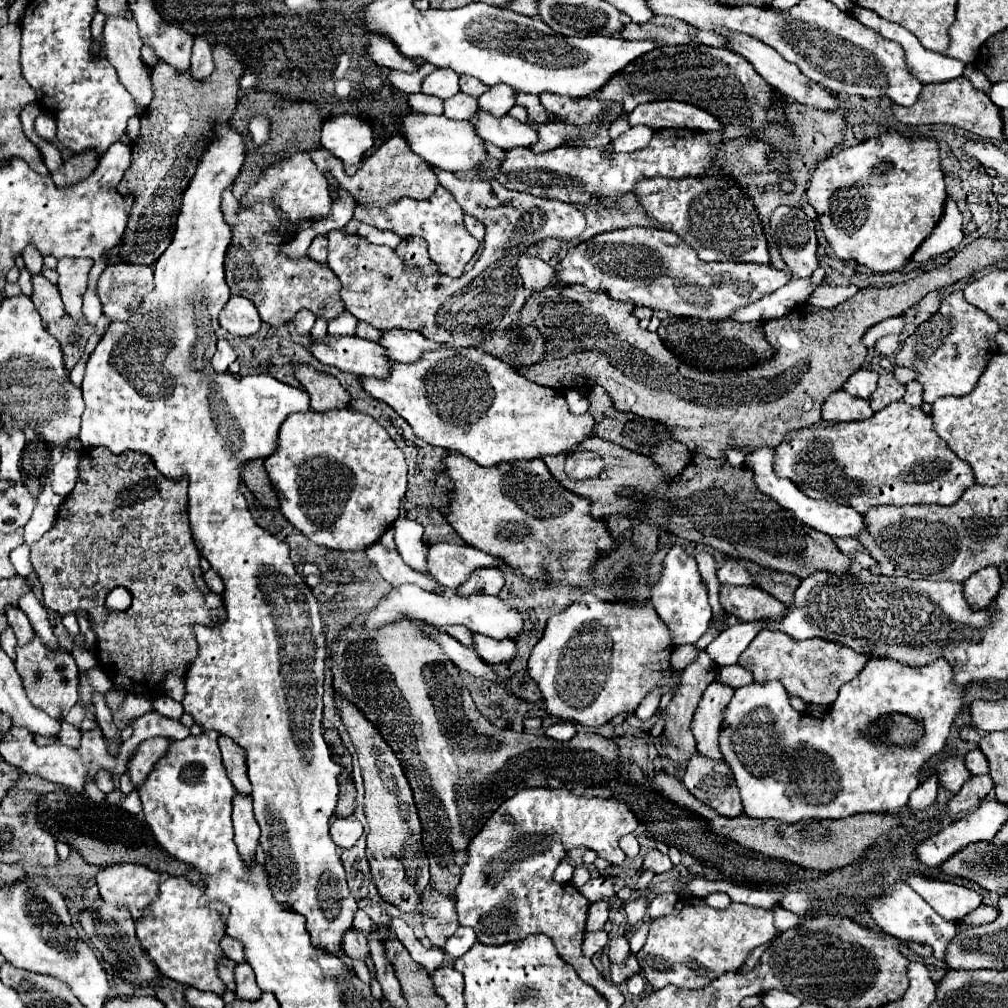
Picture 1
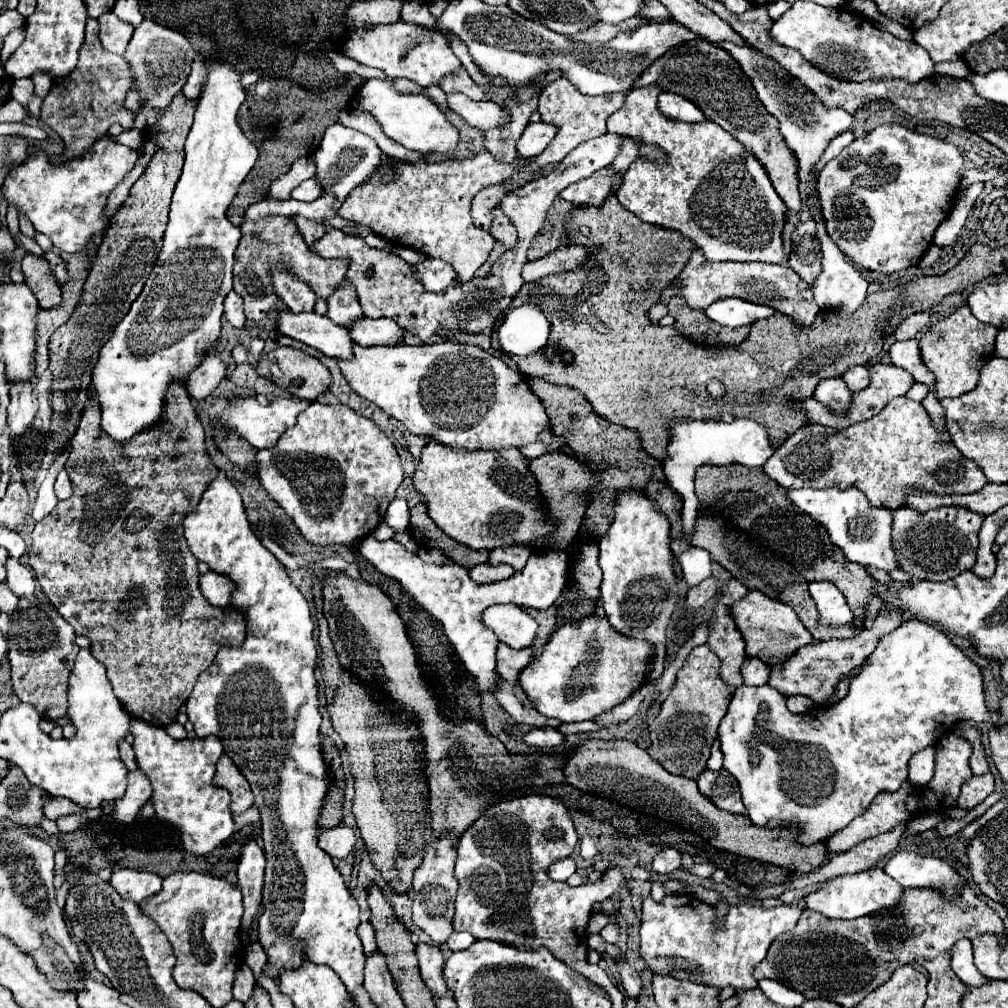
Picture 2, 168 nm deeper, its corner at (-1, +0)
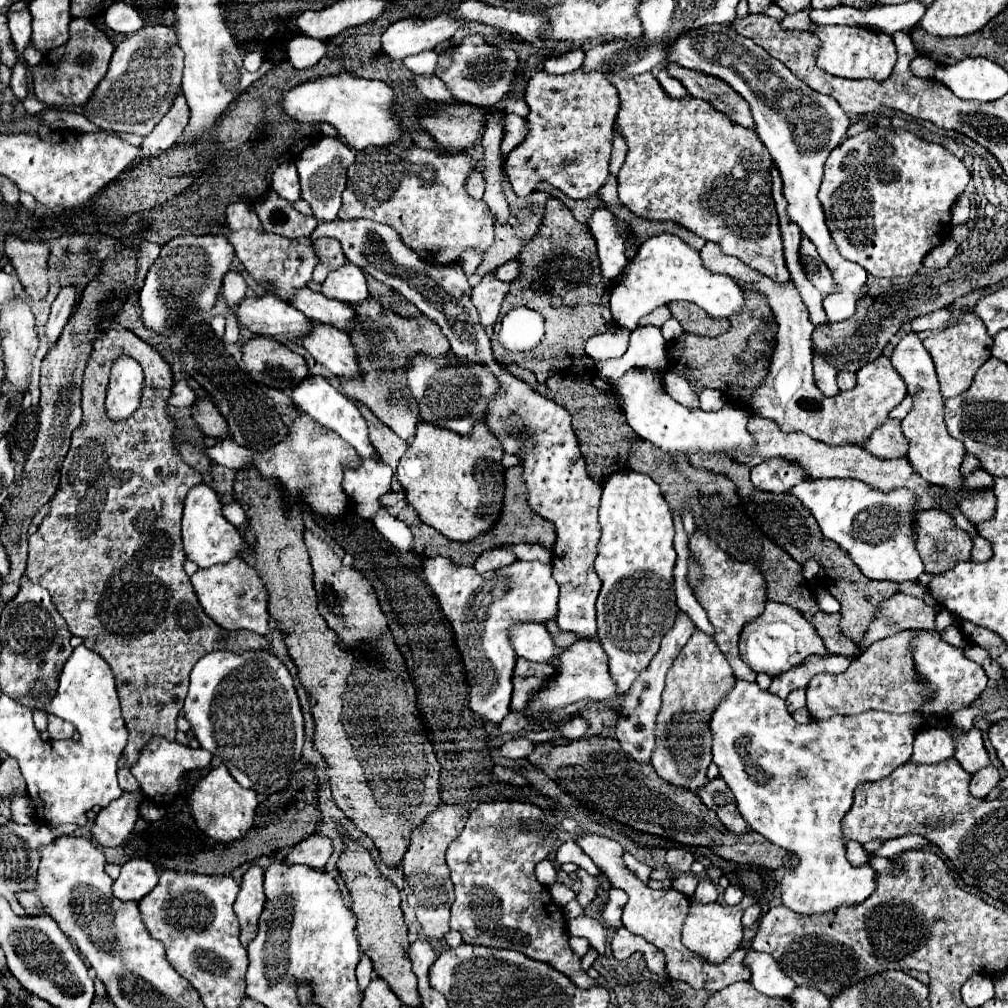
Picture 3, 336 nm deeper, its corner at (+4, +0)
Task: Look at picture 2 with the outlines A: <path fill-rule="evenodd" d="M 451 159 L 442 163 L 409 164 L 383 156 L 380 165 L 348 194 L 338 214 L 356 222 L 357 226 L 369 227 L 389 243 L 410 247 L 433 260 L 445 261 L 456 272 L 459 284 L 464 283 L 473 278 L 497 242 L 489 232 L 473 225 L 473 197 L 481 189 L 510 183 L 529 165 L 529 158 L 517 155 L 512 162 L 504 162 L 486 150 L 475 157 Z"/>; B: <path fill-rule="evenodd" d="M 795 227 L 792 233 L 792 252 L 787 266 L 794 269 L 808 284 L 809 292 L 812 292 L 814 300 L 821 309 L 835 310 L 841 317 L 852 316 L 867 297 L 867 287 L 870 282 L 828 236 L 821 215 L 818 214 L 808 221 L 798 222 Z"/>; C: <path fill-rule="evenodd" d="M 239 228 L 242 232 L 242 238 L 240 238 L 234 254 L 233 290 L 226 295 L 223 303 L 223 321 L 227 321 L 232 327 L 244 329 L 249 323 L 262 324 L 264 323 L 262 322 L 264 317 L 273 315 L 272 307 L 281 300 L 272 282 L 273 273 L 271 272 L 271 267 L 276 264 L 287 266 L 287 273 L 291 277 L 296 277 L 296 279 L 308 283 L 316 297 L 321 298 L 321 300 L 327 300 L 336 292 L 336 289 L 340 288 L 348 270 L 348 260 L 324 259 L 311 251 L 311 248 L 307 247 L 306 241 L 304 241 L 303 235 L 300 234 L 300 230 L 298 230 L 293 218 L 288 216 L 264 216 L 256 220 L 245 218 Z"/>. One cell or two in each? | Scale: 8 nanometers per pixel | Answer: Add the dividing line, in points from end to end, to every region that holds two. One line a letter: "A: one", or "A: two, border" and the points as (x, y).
A: one
B: two, border (814, 218), (816, 221), (816, 235), (820, 242), (822, 255), (820, 271), (809, 284)
C: two, border (232, 290), (242, 301), (242, 308), (248, 323)

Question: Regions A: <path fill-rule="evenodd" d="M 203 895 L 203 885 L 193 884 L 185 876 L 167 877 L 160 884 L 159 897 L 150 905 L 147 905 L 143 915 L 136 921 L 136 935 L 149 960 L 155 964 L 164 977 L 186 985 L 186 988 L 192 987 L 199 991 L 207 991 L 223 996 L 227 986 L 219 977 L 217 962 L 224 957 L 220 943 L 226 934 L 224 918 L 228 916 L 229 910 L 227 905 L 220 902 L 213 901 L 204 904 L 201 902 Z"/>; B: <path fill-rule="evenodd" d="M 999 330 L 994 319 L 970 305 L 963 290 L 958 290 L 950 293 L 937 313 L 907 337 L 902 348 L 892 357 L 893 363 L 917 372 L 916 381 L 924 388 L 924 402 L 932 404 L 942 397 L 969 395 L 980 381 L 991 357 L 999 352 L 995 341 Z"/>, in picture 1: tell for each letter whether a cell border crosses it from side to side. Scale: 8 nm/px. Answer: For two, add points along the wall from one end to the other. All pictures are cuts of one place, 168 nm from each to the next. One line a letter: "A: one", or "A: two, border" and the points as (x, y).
A: one
B: one

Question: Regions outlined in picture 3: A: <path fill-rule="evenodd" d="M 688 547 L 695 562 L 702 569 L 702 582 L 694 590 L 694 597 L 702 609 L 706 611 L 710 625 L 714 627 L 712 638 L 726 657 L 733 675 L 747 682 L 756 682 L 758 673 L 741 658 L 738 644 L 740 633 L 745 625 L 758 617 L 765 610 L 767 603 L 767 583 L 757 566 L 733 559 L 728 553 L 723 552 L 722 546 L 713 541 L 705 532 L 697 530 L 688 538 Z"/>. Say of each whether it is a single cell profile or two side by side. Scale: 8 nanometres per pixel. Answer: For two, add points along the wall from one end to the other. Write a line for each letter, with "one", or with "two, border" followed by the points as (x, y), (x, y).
A: one

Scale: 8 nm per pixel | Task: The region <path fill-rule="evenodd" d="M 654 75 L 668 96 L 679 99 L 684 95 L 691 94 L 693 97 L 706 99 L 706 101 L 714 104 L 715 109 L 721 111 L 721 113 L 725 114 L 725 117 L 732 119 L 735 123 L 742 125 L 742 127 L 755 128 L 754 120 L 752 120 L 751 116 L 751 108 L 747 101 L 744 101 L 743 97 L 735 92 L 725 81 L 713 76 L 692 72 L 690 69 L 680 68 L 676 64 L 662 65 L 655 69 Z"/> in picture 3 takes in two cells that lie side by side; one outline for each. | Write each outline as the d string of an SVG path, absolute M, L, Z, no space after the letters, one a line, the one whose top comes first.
M676 64L665 65L667 71L683 83L688 94L700 97L714 104L715 109L725 114L742 127L755 128L751 116L751 108L739 93L719 78L692 72L690 69L680 68Z
M665 65L655 69L654 75L656 79L659 80L661 87L663 87L668 96L674 97L674 99L679 99L688 94L683 83L680 83L674 75L671 75L669 71L667 71L667 68L665 68Z

